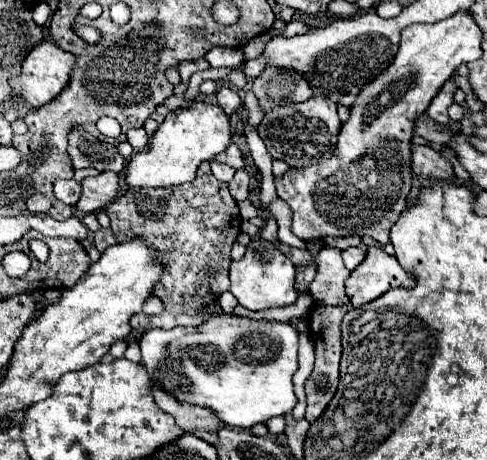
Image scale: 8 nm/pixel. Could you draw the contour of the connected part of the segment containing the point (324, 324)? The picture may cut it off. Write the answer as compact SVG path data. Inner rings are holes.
M314 305L314 317L308 319L308 327L310 327L310 335L314 337L314 349L316 349L316 363L314 363L314 371L312 375L306 379L306 397L308 397L308 407L306 407L306 421L314 423L324 409L328 407L328 403L332 401L336 387L338 387L338 365L340 365L340 321L344 317L344 313L348 311L348 307L344 305L336 305L336 307L328 307L328 305Z

